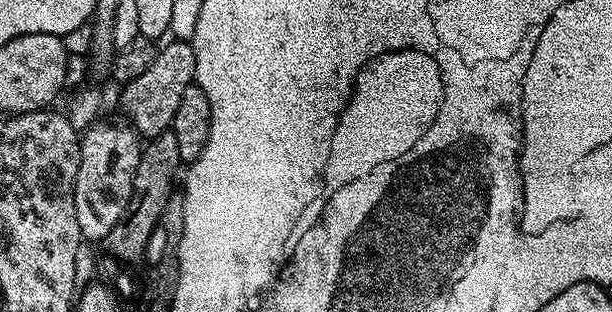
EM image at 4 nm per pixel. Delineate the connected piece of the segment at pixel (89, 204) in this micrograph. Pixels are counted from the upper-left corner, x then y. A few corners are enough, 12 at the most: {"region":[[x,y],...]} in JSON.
{"region":[[96,121],[82,135],[80,235],[102,243],[127,211],[141,135]]}

